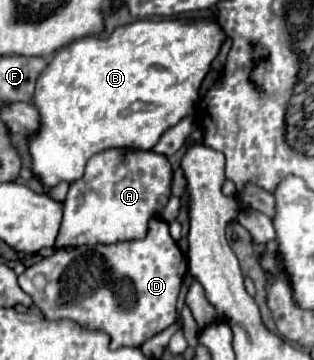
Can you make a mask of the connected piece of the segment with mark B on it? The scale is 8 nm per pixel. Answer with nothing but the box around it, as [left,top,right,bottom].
[29,18,225,186]

